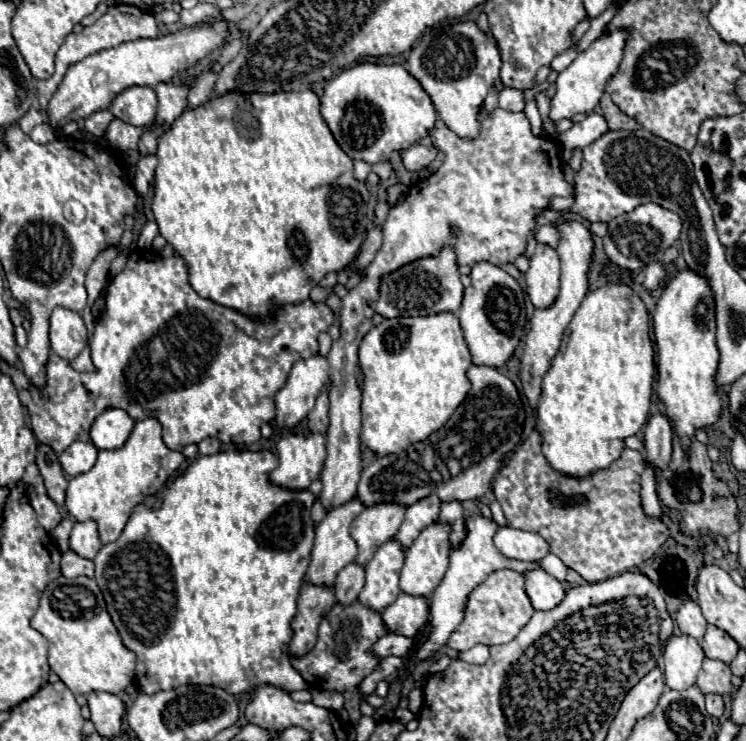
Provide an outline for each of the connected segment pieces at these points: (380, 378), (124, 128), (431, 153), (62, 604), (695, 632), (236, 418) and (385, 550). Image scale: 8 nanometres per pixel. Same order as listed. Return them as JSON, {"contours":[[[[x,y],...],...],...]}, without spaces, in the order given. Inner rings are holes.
{"contours":[[[[453,312],[383,320],[365,334],[359,366],[365,376],[361,442],[377,456],[401,452],[439,430],[471,388],[465,374],[471,354]]],[[[111,120],[107,132],[105,132],[105,140],[107,140],[107,146],[113,148],[113,150],[119,150],[119,152],[125,152],[125,150],[135,150],[137,148],[137,140],[141,136],[145,128],[137,128],[137,126],[131,126],[131,124],[125,124],[123,120]]],[[[413,144],[411,148],[403,150],[401,152],[401,160],[403,160],[403,166],[407,170],[421,170],[421,168],[427,168],[437,156],[437,148],[433,148],[431,144]]],[[[59,576],[51,580],[41,594],[41,604],[31,618],[31,626],[47,638],[49,666],[73,694],[119,694],[135,680],[135,654],[123,646],[93,578]]],[[[687,600],[679,608],[679,612],[677,612],[677,626],[679,626],[681,634],[693,636],[695,640],[701,640],[703,634],[705,634],[705,630],[707,630],[707,620],[703,618],[701,608],[695,602]]],[[[133,250],[125,270],[109,282],[105,292],[105,314],[97,320],[91,342],[95,370],[77,372],[69,360],[49,354],[45,384],[29,384],[31,402],[27,404],[27,412],[37,440],[61,454],[73,442],[89,442],[89,428],[101,412],[121,408],[135,422],[147,416],[159,420],[163,426],[163,442],[175,452],[181,452],[187,444],[199,444],[205,438],[219,438],[223,444],[251,446],[261,438],[261,424],[275,418],[273,396],[285,384],[293,362],[317,354],[317,336],[327,330],[335,318],[325,304],[313,304],[311,300],[289,304],[271,320],[265,338],[259,336],[259,330],[257,338],[247,336],[233,320],[247,318],[213,300],[201,298],[187,282],[187,266],[181,256],[163,258],[147,250]],[[269,330],[277,330],[277,334],[269,336]]],[[[397,540],[385,542],[371,562],[365,566],[365,586],[361,596],[357,598],[365,608],[383,612],[397,596],[401,594],[399,588],[399,574],[403,568],[403,548]]]]}

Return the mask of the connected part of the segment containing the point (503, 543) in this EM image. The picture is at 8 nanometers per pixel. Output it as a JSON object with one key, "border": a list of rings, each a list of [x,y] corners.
{"border":[[[511,526],[499,528],[493,542],[503,556],[515,560],[543,560],[549,554],[549,544],[539,534],[517,530]]]}

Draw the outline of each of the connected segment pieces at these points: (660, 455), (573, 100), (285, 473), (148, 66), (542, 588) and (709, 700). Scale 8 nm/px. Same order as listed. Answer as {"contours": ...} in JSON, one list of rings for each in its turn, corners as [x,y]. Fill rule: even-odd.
{"contours":[[[[663,414],[651,416],[645,426],[645,452],[647,464],[653,470],[667,468],[671,460],[671,440],[673,440],[671,422]]],[[[627,30],[611,32],[611,34],[597,38],[585,52],[581,52],[571,62],[571,66],[567,66],[563,72],[559,72],[557,82],[555,82],[557,90],[555,90],[555,96],[551,98],[551,112],[549,112],[551,122],[557,124],[559,120],[573,118],[579,112],[591,112],[599,104],[599,98],[605,92],[607,80],[617,72],[617,66],[623,58],[625,38],[627,38]]],[[[299,424],[295,432],[277,442],[279,466],[269,474],[269,480],[281,488],[307,490],[323,470],[323,462],[327,458],[325,436],[305,436],[303,430],[303,424]]],[[[213,20],[207,26],[183,28],[161,38],[139,38],[135,42],[123,42],[117,48],[101,50],[87,56],[81,62],[69,66],[65,78],[61,80],[57,92],[51,96],[47,104],[47,122],[53,130],[61,130],[65,124],[75,122],[79,118],[89,118],[93,112],[107,110],[113,98],[131,86],[157,86],[161,82],[169,82],[177,72],[193,66],[197,60],[205,58],[209,52],[219,48],[223,38],[227,36],[225,22]]],[[[543,568],[523,574],[525,590],[535,610],[551,610],[565,598],[565,588],[559,580],[549,576]]],[[[707,694],[705,696],[705,706],[707,706],[709,716],[713,716],[713,718],[721,718],[723,716],[723,700],[721,700],[721,696]]]]}

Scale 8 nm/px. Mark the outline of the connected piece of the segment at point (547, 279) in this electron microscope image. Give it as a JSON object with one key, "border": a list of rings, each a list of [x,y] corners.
{"border":[[[537,244],[535,256],[529,262],[529,270],[525,274],[527,294],[535,308],[551,308],[553,300],[557,300],[561,278],[559,256],[553,248]]]}

